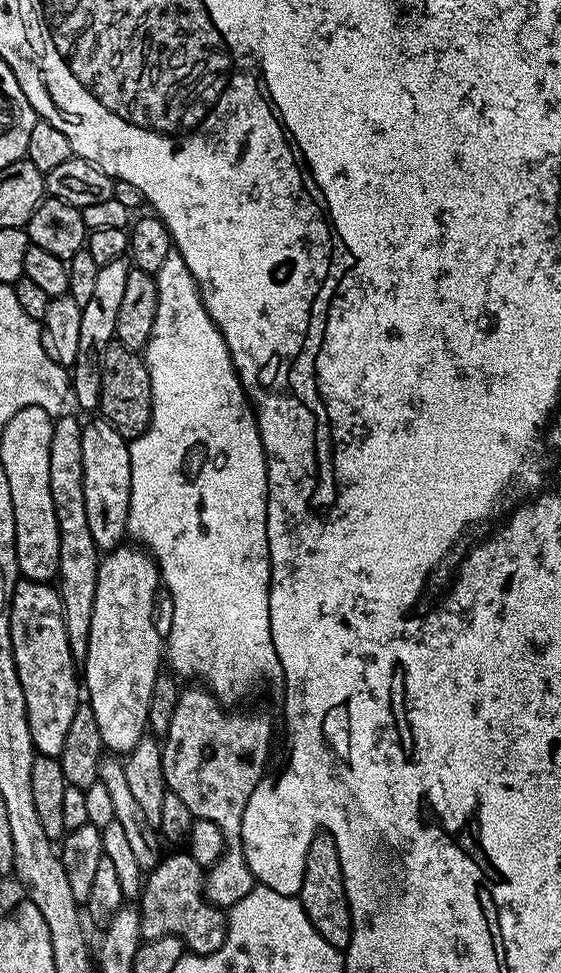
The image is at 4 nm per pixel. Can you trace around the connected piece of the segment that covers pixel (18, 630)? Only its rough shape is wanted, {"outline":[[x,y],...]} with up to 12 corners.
{"outline":[[17,580],[14,662],[30,738],[58,758],[82,703],[60,593]]}

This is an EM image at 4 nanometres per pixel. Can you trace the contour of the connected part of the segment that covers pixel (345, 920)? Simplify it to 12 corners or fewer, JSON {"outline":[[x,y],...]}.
{"outline":[[316,832],[298,899],[330,946],[352,937],[338,846]]}

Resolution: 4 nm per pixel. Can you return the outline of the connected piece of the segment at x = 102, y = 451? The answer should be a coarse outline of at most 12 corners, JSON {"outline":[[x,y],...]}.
{"outline":[[82,426],[86,522],[98,552],[126,540],[129,441]]}

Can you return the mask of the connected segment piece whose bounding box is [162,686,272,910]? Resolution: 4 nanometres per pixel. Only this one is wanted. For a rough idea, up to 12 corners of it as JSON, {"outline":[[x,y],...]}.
{"outline":[[184,688],[162,739],[167,791],[222,830],[204,896],[254,886],[242,814],[272,720]]}

